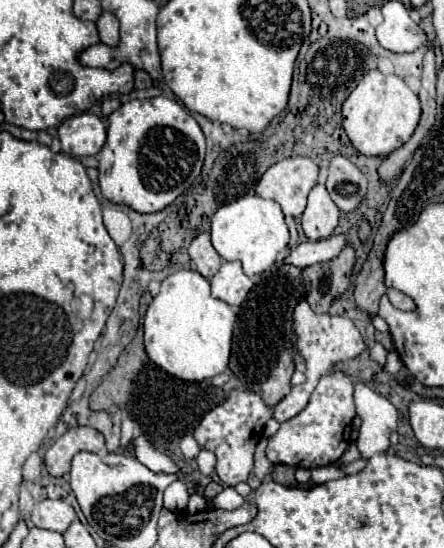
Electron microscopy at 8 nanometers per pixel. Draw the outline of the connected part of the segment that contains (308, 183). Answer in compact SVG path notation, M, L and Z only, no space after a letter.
M294 156L276 162L268 168L258 186L260 198L276 200L286 216L300 216L306 208L306 196L318 182L318 166L304 156Z

